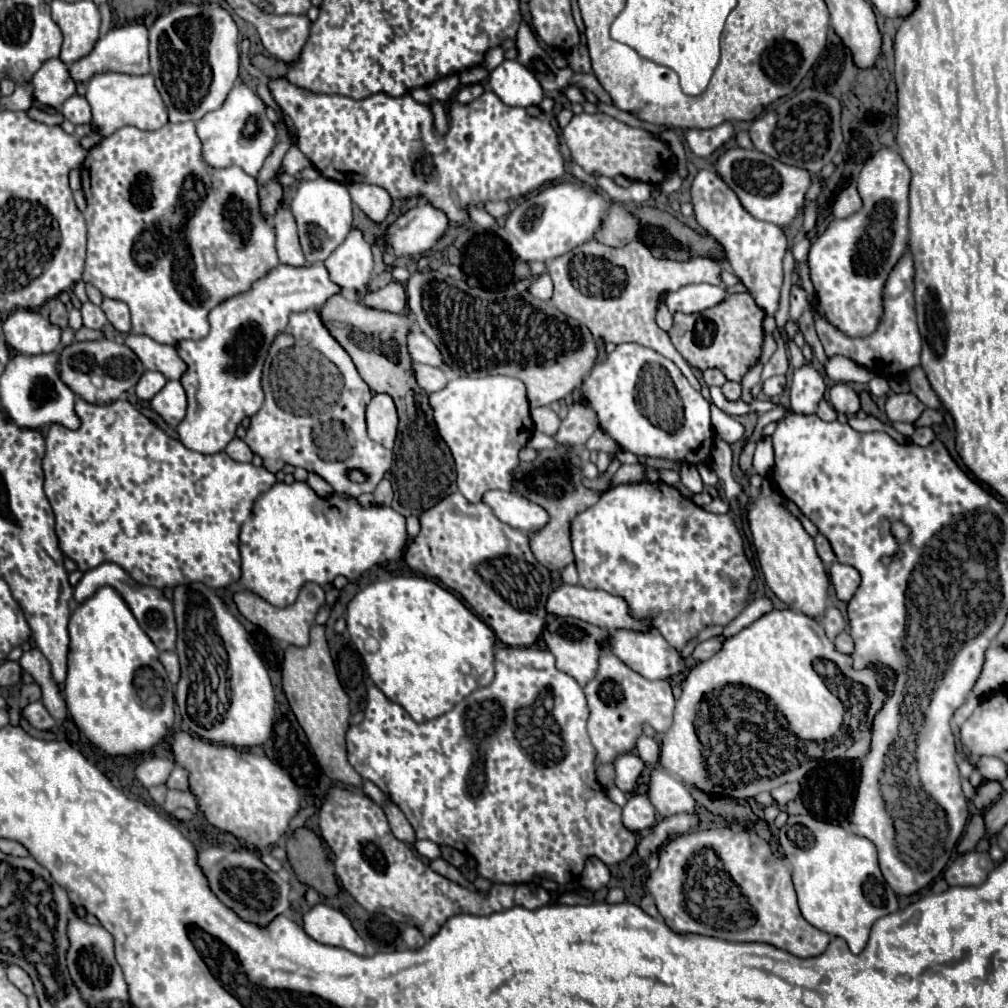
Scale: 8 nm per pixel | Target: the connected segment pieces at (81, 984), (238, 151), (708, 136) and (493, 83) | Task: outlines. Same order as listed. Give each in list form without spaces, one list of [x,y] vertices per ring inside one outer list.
[[[72,919],[68,923],[68,939],[70,939],[70,949],[66,953],[68,961],[68,971],[74,981],[74,985],[82,991],[84,997],[92,1001],[128,1001],[128,987],[122,977],[122,969],[114,959],[114,939],[112,935],[100,927],[100,925],[88,925],[84,919]]]
[[[246,83],[236,85],[228,93],[228,97],[220,109],[210,111],[202,119],[198,119],[196,133],[202,141],[204,163],[208,163],[210,167],[216,167],[216,169],[238,165],[244,169],[244,173],[248,173],[252,177],[258,175],[258,171],[262,169],[262,163],[270,155],[270,151],[274,147],[274,139],[276,139],[276,129],[264,113],[262,99],[256,95],[254,87],[250,87]]]
[[[722,123],[712,129],[686,129],[684,131],[686,143],[698,157],[708,157],[714,153],[722,143],[726,143],[732,137],[732,125]]]
[[[504,61],[490,73],[490,89],[512,107],[538,105],[544,97],[544,91],[536,77],[522,67],[518,61]]]

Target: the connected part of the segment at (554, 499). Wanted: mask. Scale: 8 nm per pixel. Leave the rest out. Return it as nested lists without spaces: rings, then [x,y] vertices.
[[[560,443],[554,449],[542,449],[538,451],[536,459],[530,463],[522,463],[516,467],[516,483],[512,483],[512,493],[544,507],[548,511],[548,527],[544,527],[544,531],[536,531],[536,535],[530,535],[530,547],[532,553],[536,555],[536,561],[548,569],[556,569],[560,571],[562,567],[574,563],[574,553],[572,553],[572,545],[570,545],[570,519],[592,507],[598,497],[600,491],[592,491],[586,489],[580,481],[580,457],[574,445],[564,445]]]

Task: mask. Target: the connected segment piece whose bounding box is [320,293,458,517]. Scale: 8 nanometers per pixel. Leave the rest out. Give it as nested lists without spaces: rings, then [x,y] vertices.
[[[342,293],[332,295],[332,299],[328,299],[328,303],[322,305],[320,319],[324,327],[328,327],[330,335],[344,347],[344,351],[348,351],[350,359],[354,361],[360,377],[368,383],[368,387],[378,393],[388,393],[394,399],[398,407],[400,425],[398,425],[398,441],[394,445],[394,463],[390,469],[398,489],[398,499],[392,505],[392,509],[402,513],[404,517],[422,515],[426,509],[434,507],[440,499],[458,491],[458,487],[450,449],[448,447],[444,449],[446,443],[438,437],[436,425],[428,421],[426,415],[428,395],[416,385],[416,379],[410,373],[410,355],[406,351],[406,333],[410,329],[410,321],[404,315],[394,315],[364,307],[362,303],[356,301],[348,301]]]

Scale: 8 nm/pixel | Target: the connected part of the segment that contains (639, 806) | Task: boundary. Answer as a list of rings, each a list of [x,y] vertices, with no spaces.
[[[646,793],[642,795],[632,795],[628,803],[624,805],[622,821],[630,831],[644,831],[654,825],[656,821],[656,809],[652,807],[650,799]]]

